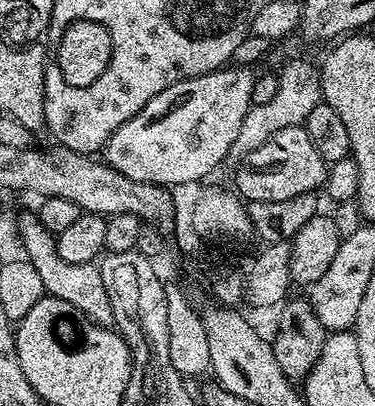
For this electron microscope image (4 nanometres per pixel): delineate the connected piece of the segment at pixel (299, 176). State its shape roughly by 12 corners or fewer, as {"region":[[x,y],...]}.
{"region":[[303,125],[243,158],[245,202],[316,193],[326,163]]}

